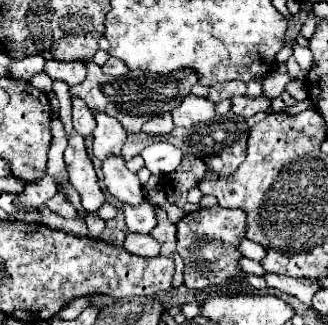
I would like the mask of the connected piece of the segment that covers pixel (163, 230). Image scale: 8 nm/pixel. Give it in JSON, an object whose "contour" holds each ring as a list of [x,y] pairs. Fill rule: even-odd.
{"contour":[[[150,202],[150,206],[152,206],[152,210],[156,212],[156,220],[158,220],[158,224],[156,224],[156,228],[150,232],[150,236],[160,242],[160,246],[162,246],[162,256],[170,256],[170,254],[176,252],[176,226],[166,218],[166,212],[164,212],[158,204]]]}

